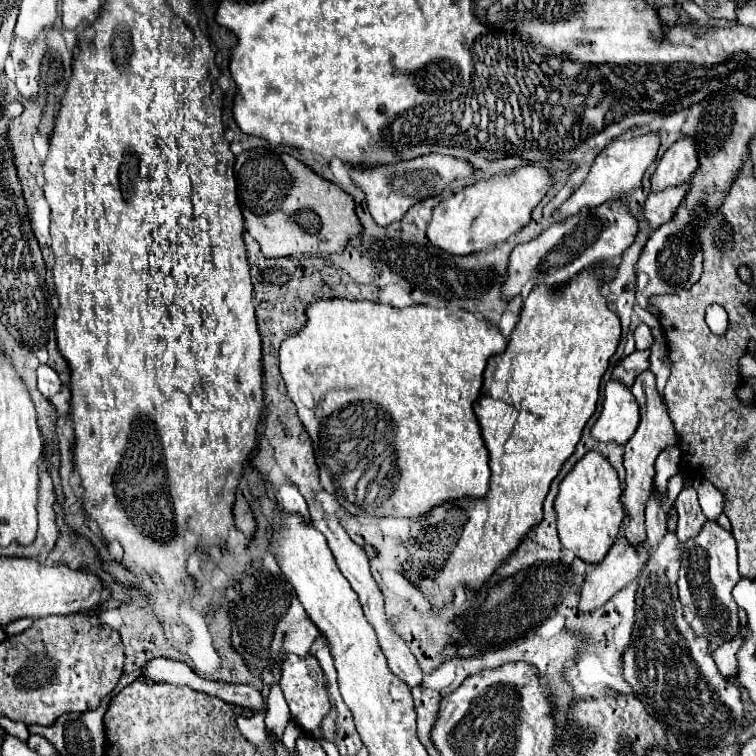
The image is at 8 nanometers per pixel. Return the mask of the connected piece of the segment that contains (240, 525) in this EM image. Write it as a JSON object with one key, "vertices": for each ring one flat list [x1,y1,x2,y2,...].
{"vertices":[[237,489,237,497,235,497,235,505,233,505,233,517,235,517,235,527,239,531,243,531,247,537,253,537,255,531,255,521,253,521,253,513,245,501,245,497,241,495,241,491]]}

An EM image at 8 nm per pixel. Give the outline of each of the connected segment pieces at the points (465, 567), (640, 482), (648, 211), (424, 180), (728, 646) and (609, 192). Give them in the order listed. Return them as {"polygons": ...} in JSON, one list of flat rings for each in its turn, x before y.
{"polygons":[[[597,267,583,269,575,279,559,287,535,285,523,303,521,319,515,325,505,351,497,353,487,363,483,375,485,383,481,397,475,403,475,413,489,451,489,491,479,499,459,499,435,507,423,527,419,523,411,525,411,539,423,549,423,555,411,559,411,563,419,565,423,575,431,579,441,573,441,587,447,585,449,589,455,589,457,583,471,589,483,587,529,529,541,521,541,507,549,485,557,477,565,459,575,451,581,431,595,411,599,381,621,339,619,317,601,295,601,279,595,271]],[[643,371,639,373,639,377,635,379,633,387,631,387,633,395,637,397,637,403,641,407,641,421,639,421,639,427,637,431,633,433,633,437,625,443,625,469,627,469,627,479,625,479,625,491,623,491,623,505,625,505,625,511,627,515,631,517,631,523,629,527,623,531,623,535,633,543,643,543,645,537,645,501,649,499,649,493,651,493,651,481,655,477,655,459,657,455,671,447,671,445,677,445,677,433,669,421,669,415,667,415,667,409,665,409,665,403,661,399,661,395,657,393,655,389,655,375,651,371]],[[685,181,683,185,667,187,667,189,659,191,659,193,649,193,649,197,647,197,645,205,643,205,641,217,649,221,651,229,657,229,663,223,673,219,673,215,677,213,679,205,683,203,689,187,691,187,689,181]],[[423,155,411,161,399,161,395,165,377,165,375,169,357,169,353,165,345,167,349,177,365,193,369,211,379,225,391,225,393,221,399,221,411,205,439,195,453,179,469,177,473,173,467,161,447,155]],[[733,637,731,641,723,643,719,649,715,649,711,653,711,657,715,659,719,671,725,677,735,677,737,675,737,649,741,647,741,637]],[[649,131,649,133,643,133,639,137,631,137,627,141,623,139,613,139,593,161,591,169,589,169,589,175,585,177,583,185,555,211,553,219,555,221,563,221,575,213,579,213,583,207,597,207,605,201,611,201,611,199,619,199,619,197,625,197,629,195,633,189,641,187,641,177,643,173,647,171,647,167,655,161,657,157,657,151,659,151,659,131]]]}

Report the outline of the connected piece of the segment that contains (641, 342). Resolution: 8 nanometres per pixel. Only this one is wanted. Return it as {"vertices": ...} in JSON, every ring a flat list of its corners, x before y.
{"vertices":[[639,323,639,325,637,325,633,337,635,337,635,347,637,347,637,349,649,349,651,343,653,343,651,329,649,329,645,323]]}

